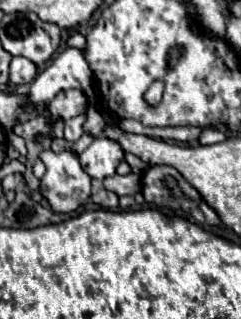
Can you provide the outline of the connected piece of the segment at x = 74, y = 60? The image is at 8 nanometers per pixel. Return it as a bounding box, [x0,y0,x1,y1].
[29,47,93,105]

